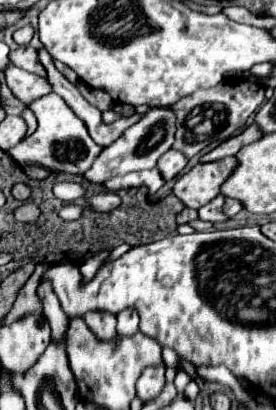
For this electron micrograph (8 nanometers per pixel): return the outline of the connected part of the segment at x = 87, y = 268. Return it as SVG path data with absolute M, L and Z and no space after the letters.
M102 251L100 255L96 255L96 257L92 257L90 261L84 261L82 265L80 265L80 273L82 273L82 285L86 285L96 273L98 273L98 269L100 269L100 263L108 257L108 253L110 251Z

